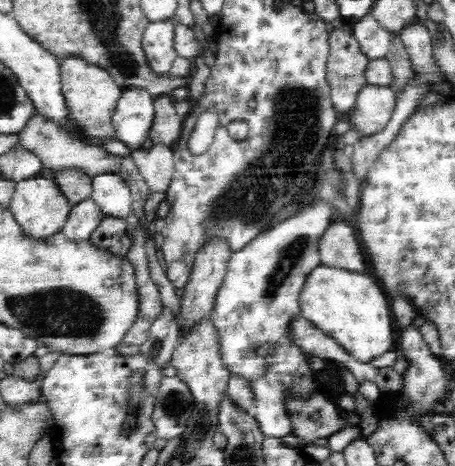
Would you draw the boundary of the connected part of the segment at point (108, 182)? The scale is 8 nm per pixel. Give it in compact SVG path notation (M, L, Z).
M101 173L92 179L92 199L105 217L119 219L127 219L133 203L129 184L111 173Z

